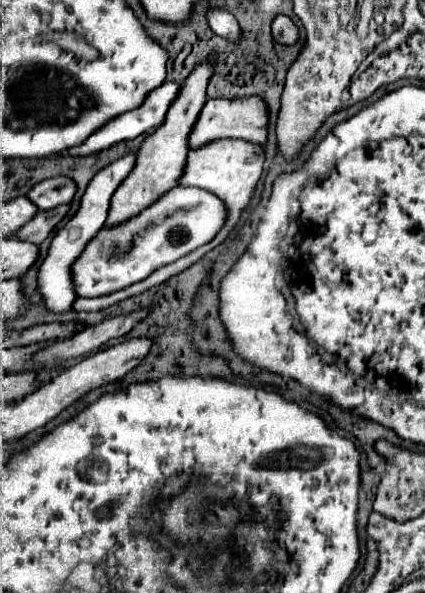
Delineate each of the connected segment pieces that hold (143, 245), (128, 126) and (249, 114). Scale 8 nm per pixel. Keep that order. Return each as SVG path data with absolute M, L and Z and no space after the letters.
M174 187L162 193L136 217L114 227L102 227L70 265L76 297L102 297L146 279L154 269L176 261L210 241L222 227L226 207L218 197L194 187Z
M162 83L158 89L154 89L146 99L144 103L138 107L138 109L132 109L132 111L126 111L118 117L114 117L112 121L108 121L106 125L102 125L102 129L98 129L96 133L92 133L84 143L72 147L72 149L66 149L64 153L58 153L62 157L86 157L86 155L92 155L92 153L100 153L120 141L126 141L126 139L134 139L142 133L152 133L154 131L154 125L158 125L158 121L162 121L162 117L166 115L166 109L170 107L170 101L174 101L174 93L178 93L178 83Z
M262 97L208 99L188 135L188 147L200 149L202 145L216 141L216 139L242 139L242 141L250 141L250 143L264 143L266 125L268 125L268 113L266 113L266 105L264 105Z

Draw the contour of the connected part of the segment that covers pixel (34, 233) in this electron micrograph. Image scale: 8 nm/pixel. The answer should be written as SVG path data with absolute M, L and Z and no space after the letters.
M60 205L60 207L54 207L50 211L40 211L26 225L22 225L22 229L16 231L16 239L40 245L48 237L48 233L56 227L56 223L62 221L62 217L66 213L68 213L68 205Z

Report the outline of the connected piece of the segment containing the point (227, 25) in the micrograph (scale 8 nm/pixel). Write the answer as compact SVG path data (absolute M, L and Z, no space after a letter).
M212 7L212 9L206 11L206 19L210 23L210 29L216 35L220 35L220 37L224 37L232 43L236 43L240 39L240 35L242 35L240 25L238 25L238 21L234 19L234 15L230 11L226 11L222 7Z

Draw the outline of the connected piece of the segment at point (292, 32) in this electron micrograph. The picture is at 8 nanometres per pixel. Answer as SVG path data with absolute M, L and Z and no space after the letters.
M278 15L272 21L272 37L282 45L292 45L298 39L298 27L292 23L290 17Z

